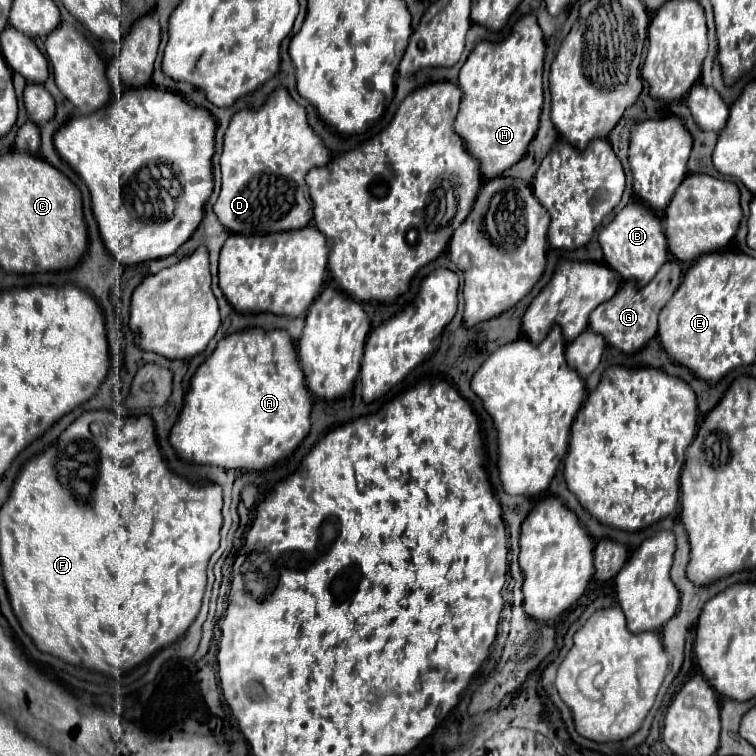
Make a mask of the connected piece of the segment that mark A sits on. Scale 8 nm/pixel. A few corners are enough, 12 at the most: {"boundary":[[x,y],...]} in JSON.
{"boundary":[[246,329],[196,369],[168,441],[262,471],[312,405],[290,335]]}

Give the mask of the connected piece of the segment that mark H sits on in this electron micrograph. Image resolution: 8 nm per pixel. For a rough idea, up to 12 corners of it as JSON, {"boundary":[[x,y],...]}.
{"boundary":[[526,15],[460,69],[454,131],[494,179],[526,155],[544,35]]}

